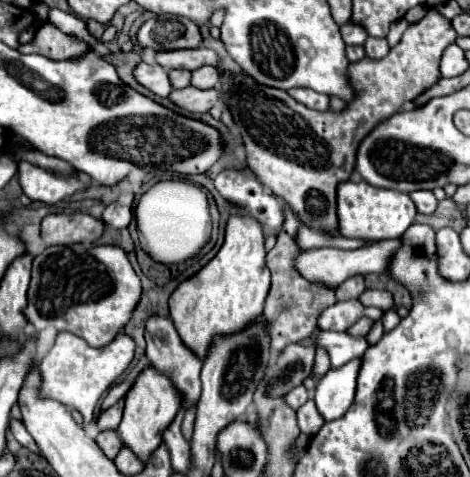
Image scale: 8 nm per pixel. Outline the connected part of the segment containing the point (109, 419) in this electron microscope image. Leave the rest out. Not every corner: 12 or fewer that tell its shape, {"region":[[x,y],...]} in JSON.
{"region":[[124,402],[98,414],[98,430],[118,430]]}

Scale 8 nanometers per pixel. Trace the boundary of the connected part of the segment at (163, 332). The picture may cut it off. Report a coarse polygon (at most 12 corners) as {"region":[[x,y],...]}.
{"region":[[146,320],[150,364],[184,396],[200,398],[203,362],[184,346],[172,320]]}

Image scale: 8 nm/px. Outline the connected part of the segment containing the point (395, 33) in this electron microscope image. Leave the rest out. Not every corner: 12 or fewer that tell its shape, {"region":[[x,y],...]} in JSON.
{"region":[[400,18],[390,24],[388,42],[394,46],[404,30],[410,26],[408,20]]}

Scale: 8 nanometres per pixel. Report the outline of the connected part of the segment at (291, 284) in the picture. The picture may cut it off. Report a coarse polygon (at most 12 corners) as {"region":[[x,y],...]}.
{"region":[[286,222],[266,256],[264,314],[274,350],[308,338],[334,288],[294,270],[302,222]]}

